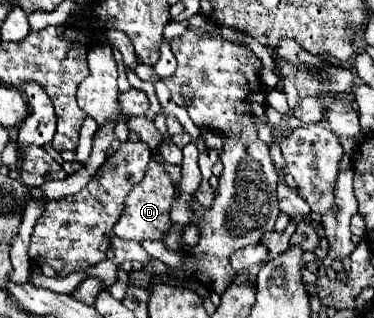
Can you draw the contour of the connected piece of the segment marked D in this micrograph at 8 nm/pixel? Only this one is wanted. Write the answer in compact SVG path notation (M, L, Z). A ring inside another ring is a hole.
M150 162L146 176L140 184L136 184L128 198L120 220L114 224L114 234L126 240L162 240L166 228L170 228L170 206L174 200L174 184L168 178L166 170L158 162Z

